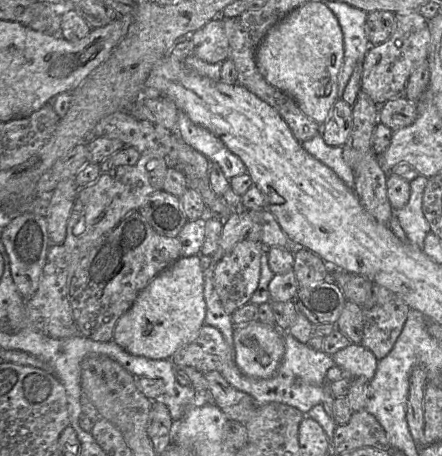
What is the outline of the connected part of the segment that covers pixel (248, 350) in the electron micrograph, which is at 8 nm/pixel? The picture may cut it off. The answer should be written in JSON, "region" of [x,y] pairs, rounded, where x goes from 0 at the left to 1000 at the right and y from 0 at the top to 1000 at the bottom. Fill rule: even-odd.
{"region":[[[588,704],[529,717],[529,794],[543,814],[575,829],[615,827],[643,781],[640,728]]]}

